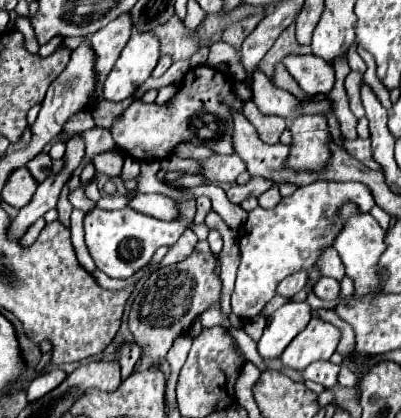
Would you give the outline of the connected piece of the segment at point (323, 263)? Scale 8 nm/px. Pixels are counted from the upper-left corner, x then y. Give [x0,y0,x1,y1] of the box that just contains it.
[313,247,345,281]

